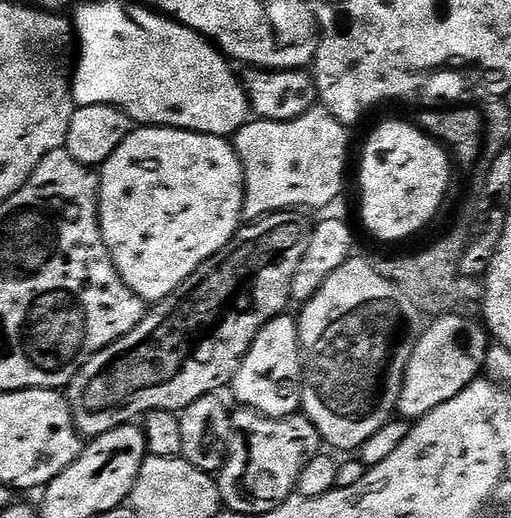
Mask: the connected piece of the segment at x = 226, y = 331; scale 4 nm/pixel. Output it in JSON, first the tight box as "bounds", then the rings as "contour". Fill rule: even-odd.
{"bounds":[67,210,313,437],"contour":[[[297,210],[273,212],[270,216],[265,216],[261,220],[254,220],[238,228],[237,233],[231,238],[231,242],[227,246],[223,246],[223,250],[219,254],[215,254],[210,260],[203,262],[203,266],[199,266],[199,270],[195,270],[195,274],[191,274],[191,278],[183,281],[166,300],[156,301],[146,311],[143,322],[139,322],[139,326],[135,326],[135,330],[131,330],[131,334],[123,334],[123,338],[119,338],[115,342],[111,342],[111,346],[99,350],[99,354],[95,354],[81,367],[79,374],[75,374],[75,378],[69,383],[67,399],[69,409],[73,411],[73,420],[82,437],[102,436],[119,426],[132,424],[138,418],[151,412],[180,413],[181,409],[191,406],[191,402],[195,402],[204,396],[220,393],[222,391],[220,388],[228,389],[232,385],[235,374],[239,370],[243,358],[251,350],[259,330],[263,330],[263,326],[267,326],[267,322],[271,322],[277,316],[282,315],[288,309],[285,307],[290,307],[291,280],[295,278],[295,270],[299,270],[299,262],[303,262],[303,254],[307,254],[307,246],[311,242],[311,234],[313,233],[311,224],[308,224],[301,216],[304,215]]]}

